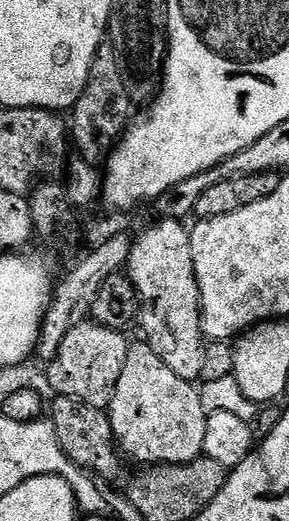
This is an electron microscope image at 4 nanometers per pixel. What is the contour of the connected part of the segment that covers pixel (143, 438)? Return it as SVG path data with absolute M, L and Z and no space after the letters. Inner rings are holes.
M146 343L128 344L125 355L125 368L121 371L121 379L117 379L117 391L113 391L113 399L109 406L111 426L115 432L118 448L127 453L140 466L149 465L188 465L203 456L205 447L205 423L207 411L202 406L202 395L192 382L181 379L153 351L153 347Z

